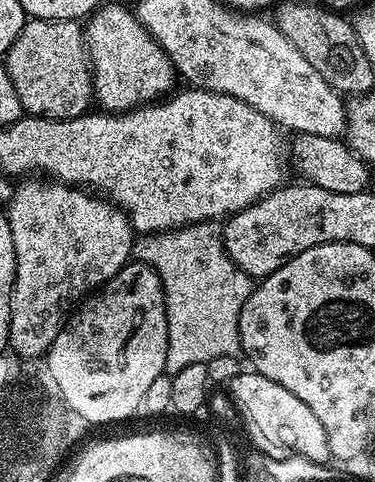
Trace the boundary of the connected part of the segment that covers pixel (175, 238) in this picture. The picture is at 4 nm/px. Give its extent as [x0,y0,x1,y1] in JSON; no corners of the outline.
[135,221,255,375]

